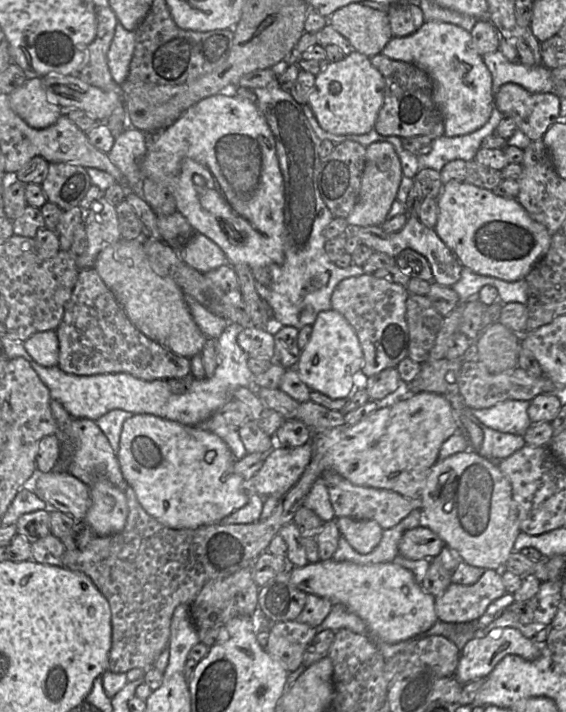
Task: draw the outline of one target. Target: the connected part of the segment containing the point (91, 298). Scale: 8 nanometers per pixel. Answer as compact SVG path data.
M94 268L79 271L56 334L59 342L57 366L68 374L128 373L145 381L192 376L190 359L172 352L140 332Z

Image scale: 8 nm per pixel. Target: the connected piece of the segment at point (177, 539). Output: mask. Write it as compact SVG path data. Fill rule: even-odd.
M311 459L304 472L300 476L298 482L279 499L273 513L266 520L258 520L257 522L249 524L225 525L221 523L216 523L204 525L196 529L174 529L161 524L143 509L143 507L137 500L134 490L129 486L126 490L128 516L124 529L121 532L111 536L95 536L84 548L77 550L66 549L62 556L63 566L70 570L80 571L86 574L93 581L95 586L103 594L103 596L107 599L109 603L111 610L111 648L109 650L108 656L108 670L114 673L126 674L129 670L134 668L147 670L148 668L153 667L154 662L158 659L160 654L167 648L167 644L170 638L170 626L175 608L180 604L191 604L198 592L208 581L223 579L231 576L232 574L236 573L241 569L251 568L257 557L262 552L267 550L272 538L276 534L279 534L278 532L280 528L293 520L295 512L303 505L303 501L309 493L314 482L320 477L321 465L319 465L319 463L315 460Z

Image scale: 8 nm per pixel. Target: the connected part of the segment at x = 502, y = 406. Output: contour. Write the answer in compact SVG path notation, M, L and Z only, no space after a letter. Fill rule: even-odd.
M506 400L490 408L472 410L472 413L488 428L523 437L532 425L527 412L529 403L522 400Z

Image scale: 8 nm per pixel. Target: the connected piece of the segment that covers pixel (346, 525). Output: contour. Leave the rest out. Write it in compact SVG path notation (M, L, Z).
M336 517L340 535L359 554L369 554L380 542L383 529L373 520Z

